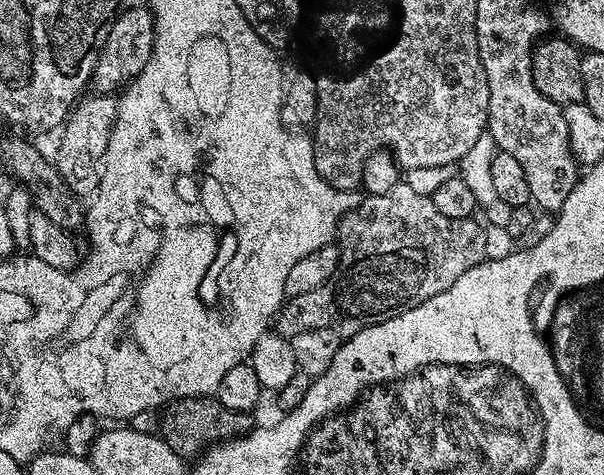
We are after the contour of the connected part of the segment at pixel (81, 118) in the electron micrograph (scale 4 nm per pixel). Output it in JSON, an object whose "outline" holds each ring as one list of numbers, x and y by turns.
{"outline":[[93,92,92,97,81,96,72,106,68,120,59,130,60,146,56,149,54,164,59,169,62,179,70,187,70,191,81,199,88,199,100,187,100,176,104,170,106,147,110,143,110,131,116,122,117,98,112,95]]}

